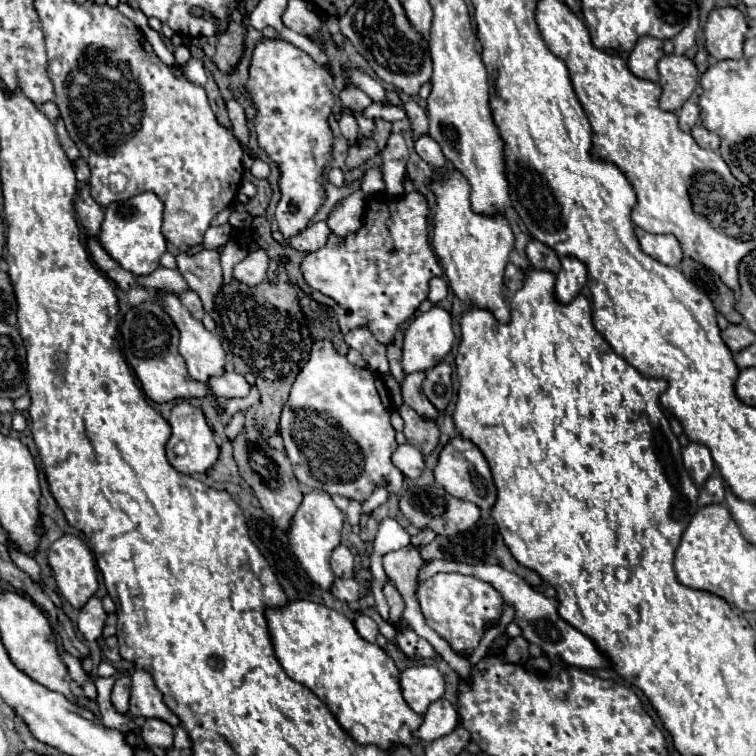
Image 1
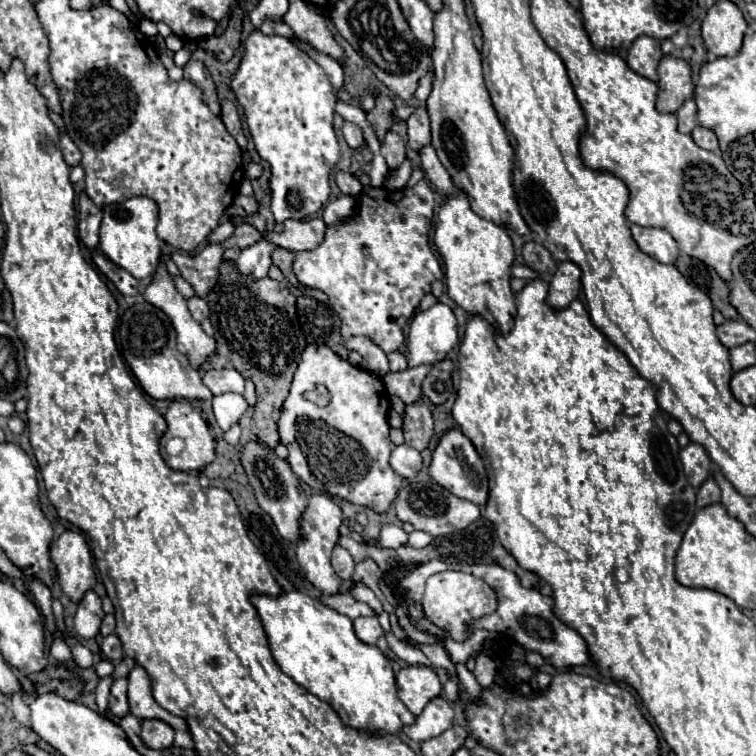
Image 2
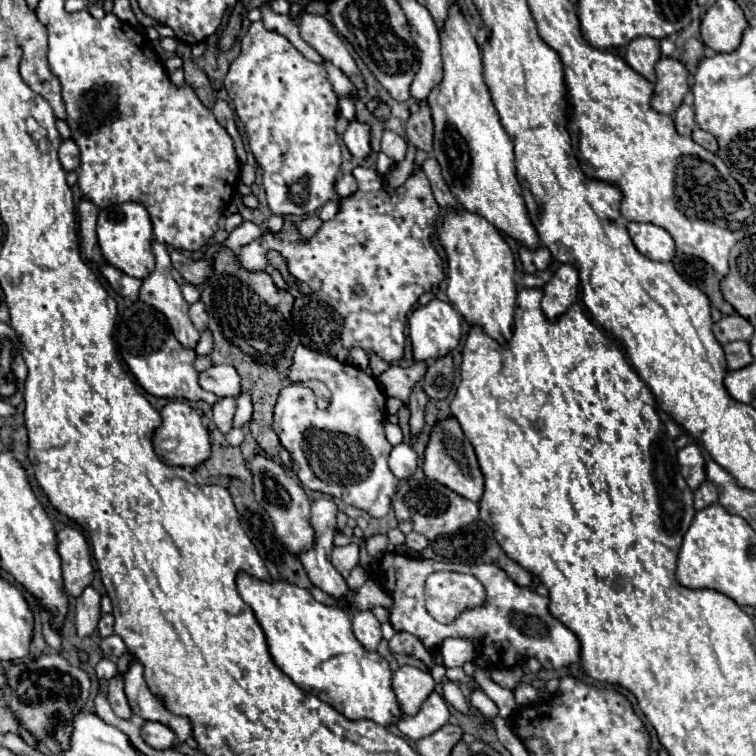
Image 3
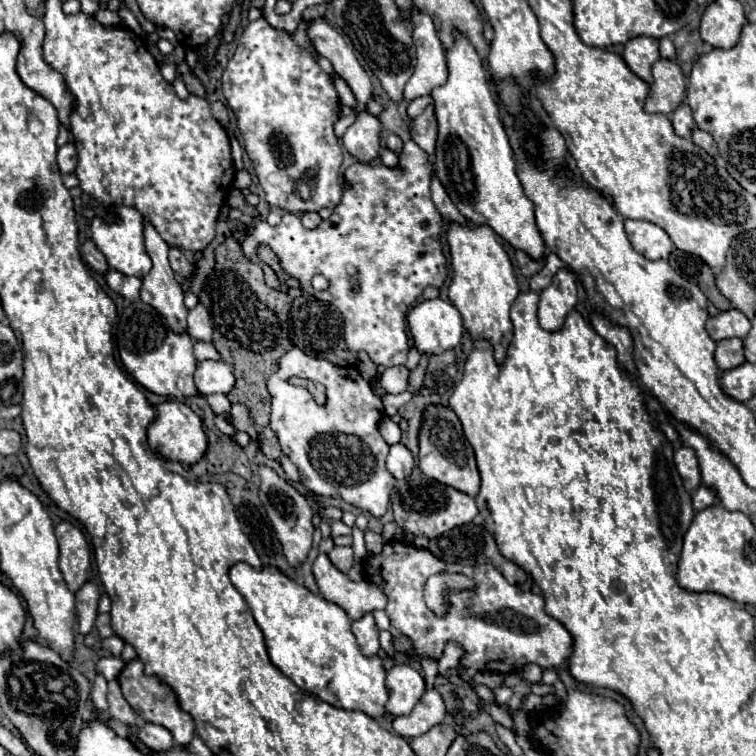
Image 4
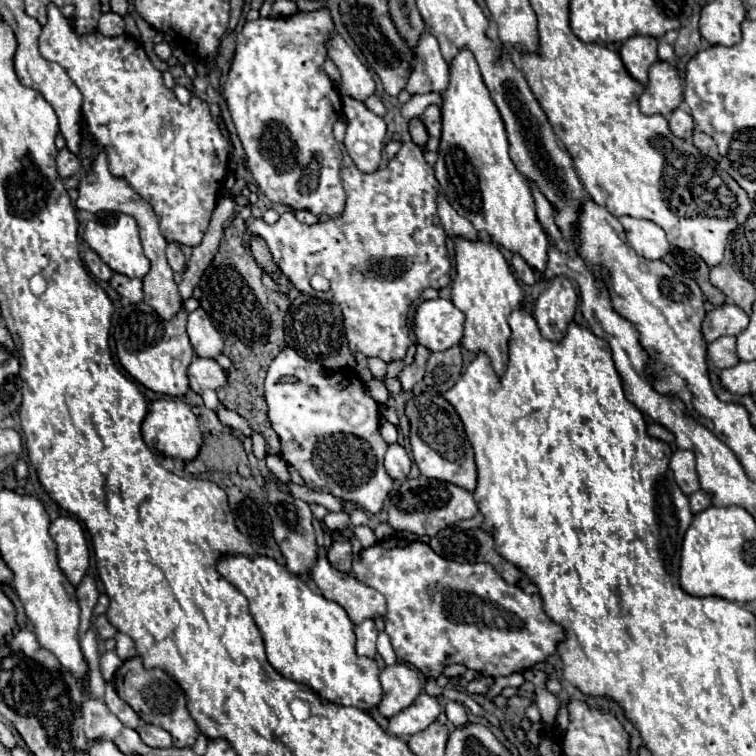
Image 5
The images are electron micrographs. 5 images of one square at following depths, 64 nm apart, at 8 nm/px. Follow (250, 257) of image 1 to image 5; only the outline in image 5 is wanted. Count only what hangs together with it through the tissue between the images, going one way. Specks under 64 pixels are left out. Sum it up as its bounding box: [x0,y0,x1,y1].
[246,142,450,362]

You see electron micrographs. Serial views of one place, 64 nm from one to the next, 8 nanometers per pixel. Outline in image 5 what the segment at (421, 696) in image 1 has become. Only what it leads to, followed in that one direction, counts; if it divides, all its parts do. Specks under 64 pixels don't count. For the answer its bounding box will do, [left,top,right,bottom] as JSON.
[378,662,420,718]

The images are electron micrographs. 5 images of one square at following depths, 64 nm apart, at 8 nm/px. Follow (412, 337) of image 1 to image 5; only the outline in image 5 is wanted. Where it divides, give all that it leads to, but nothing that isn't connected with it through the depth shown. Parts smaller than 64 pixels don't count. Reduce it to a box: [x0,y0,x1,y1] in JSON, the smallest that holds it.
[414,298,464,352]

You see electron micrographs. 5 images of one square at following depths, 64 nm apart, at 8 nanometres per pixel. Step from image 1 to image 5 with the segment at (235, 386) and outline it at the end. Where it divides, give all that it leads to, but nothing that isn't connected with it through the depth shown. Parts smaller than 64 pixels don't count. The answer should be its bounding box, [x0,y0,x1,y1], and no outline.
[188,358,228,392]

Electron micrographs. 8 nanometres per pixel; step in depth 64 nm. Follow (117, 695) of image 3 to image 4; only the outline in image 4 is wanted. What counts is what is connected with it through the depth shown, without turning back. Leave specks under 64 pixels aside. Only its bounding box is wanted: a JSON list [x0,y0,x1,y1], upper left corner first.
[108,680,136,726]

